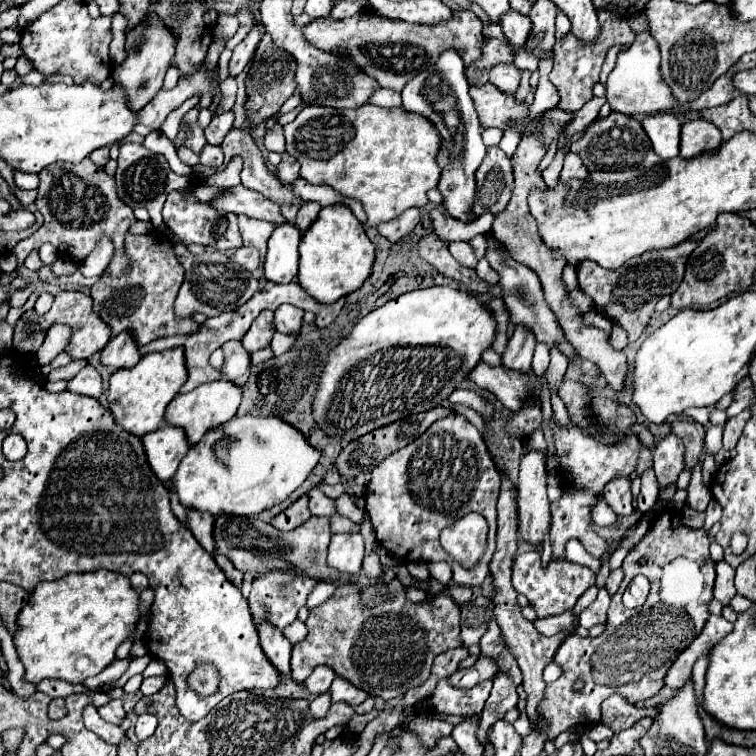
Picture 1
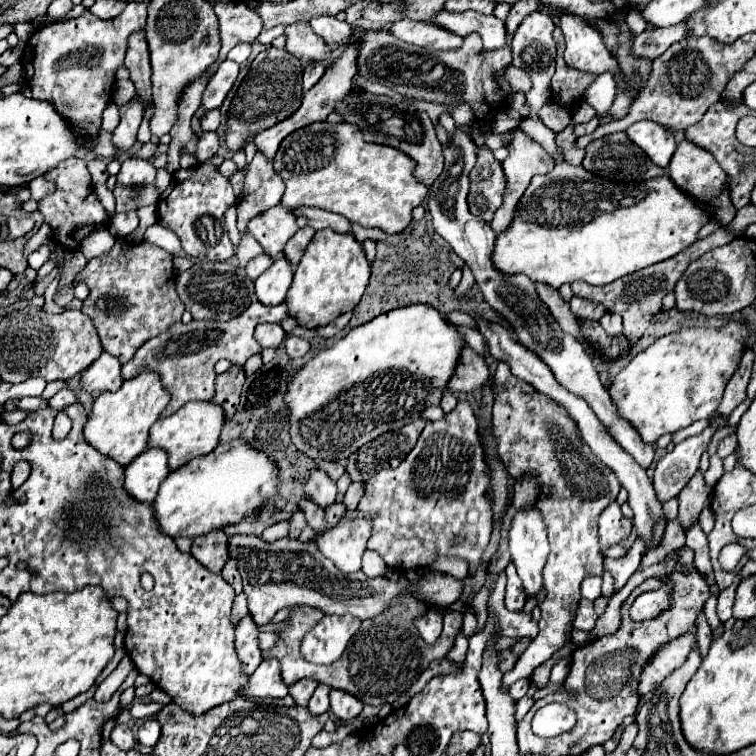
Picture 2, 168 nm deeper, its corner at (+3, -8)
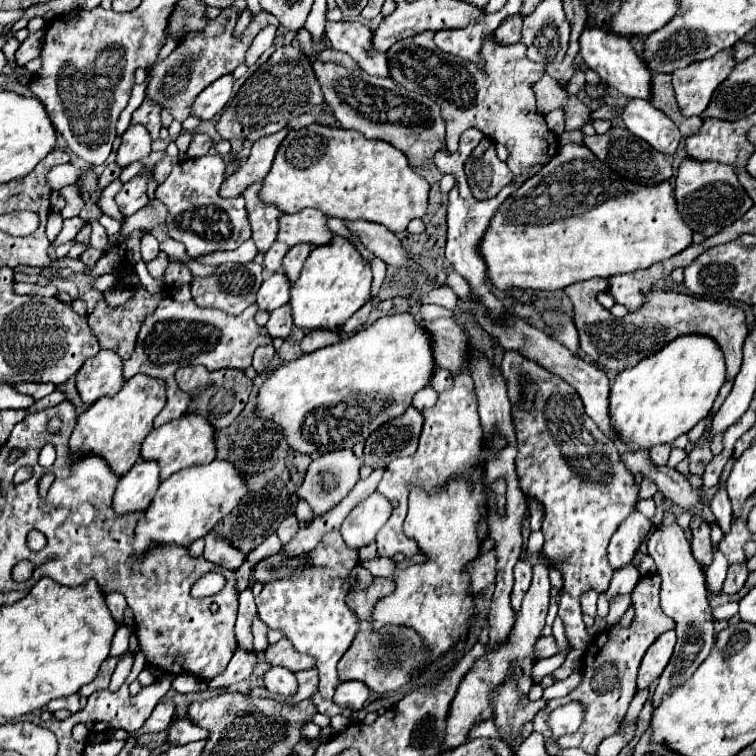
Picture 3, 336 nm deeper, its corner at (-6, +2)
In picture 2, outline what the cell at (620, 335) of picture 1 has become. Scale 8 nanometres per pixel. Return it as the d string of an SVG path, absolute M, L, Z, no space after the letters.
M606 312L602 318L600 318L600 324L602 328L610 334L610 336L618 336L622 332L622 318L618 314L610 314Z

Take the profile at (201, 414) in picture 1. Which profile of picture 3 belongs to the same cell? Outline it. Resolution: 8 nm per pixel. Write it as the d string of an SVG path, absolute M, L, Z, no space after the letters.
M181 416L173 422L163 424L161 428L153 430L141 444L141 458L143 460L155 460L159 464L159 478L161 482L167 480L171 474L195 466L195 464L209 464L215 458L215 442L213 442L215 430L203 416Z

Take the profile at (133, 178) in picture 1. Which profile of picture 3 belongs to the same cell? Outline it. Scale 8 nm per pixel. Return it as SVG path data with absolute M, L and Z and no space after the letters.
M145 174L123 184L119 194L115 196L115 202L117 202L117 206L125 218L135 214L137 210L141 210L147 204L147 192L145 190L147 190L147 176Z

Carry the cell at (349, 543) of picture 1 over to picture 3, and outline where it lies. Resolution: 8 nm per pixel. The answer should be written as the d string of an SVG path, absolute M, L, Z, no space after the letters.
M373 492L367 500L359 502L341 526L341 534L347 546L363 548L373 542L379 528L389 520L391 510L391 502L385 496L379 496L379 492Z

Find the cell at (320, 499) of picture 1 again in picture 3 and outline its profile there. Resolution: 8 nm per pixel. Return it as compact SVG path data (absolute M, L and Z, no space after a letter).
M289 516L289 518L285 518L285 520L279 524L279 528L277 528L277 536L279 536L279 540L281 540L283 544L287 544L287 542L295 536L297 530L299 530L299 522L297 522L297 518L295 518L295 516Z

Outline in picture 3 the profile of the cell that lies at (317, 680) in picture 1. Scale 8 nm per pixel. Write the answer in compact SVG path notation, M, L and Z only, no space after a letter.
M315 668L301 670L295 676L297 676L297 682L299 682L299 690L297 690L297 694L293 698L289 698L289 704L291 702L301 702L301 700L309 698L311 694L315 694L317 692L317 684L319 684L319 676L317 676Z

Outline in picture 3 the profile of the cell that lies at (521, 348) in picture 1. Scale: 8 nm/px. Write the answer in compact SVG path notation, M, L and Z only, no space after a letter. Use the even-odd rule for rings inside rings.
M505 352L503 362L501 362L501 372L507 380L509 398L513 404L513 426L515 426L517 450L519 450L515 458L519 486L527 498L533 498L543 504L543 510L545 510L543 552L547 554L551 564L563 574L563 582L565 582L563 596L559 602L559 616L565 622L565 634L567 634L569 644L577 650L585 650L591 644L591 636L587 634L587 630L583 630L585 624L581 620L579 598L587 590L597 590L601 594L609 588L613 570L609 568L609 562L607 562L607 544L615 528L619 528L619 524L635 510L635 504L639 502L639 486L635 484L633 474L625 468L615 444L607 436L603 436L597 424L585 414L583 402L579 394L575 392L575 388L571 388L571 384L547 372L539 364L525 360L519 352ZM523 374L527 374L529 380L535 382L537 386L537 396L535 396L535 404L531 412L525 412L523 408L517 406L521 398L521 390L527 384Z

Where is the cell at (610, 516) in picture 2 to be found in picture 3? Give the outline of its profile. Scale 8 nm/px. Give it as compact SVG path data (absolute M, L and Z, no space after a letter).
M635 510L617 528L617 532L613 534L613 538L609 542L609 566L613 570L619 570L619 568L635 562L639 544L647 538L649 532L651 532L651 520Z

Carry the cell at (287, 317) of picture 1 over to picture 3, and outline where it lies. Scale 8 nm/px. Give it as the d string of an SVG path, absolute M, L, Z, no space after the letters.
M313 330L313 332L307 332L305 338L301 340L301 352L303 354L311 354L319 348L325 348L325 346L331 346L335 342L339 342L341 336L337 332L331 332L331 330Z

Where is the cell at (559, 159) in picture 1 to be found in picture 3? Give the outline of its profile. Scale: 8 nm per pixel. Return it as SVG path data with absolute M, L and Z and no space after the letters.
M721 50L709 60L675 70L673 88L681 112L685 116L699 116L707 108L715 88L731 74L733 66L735 60L731 58L731 50Z

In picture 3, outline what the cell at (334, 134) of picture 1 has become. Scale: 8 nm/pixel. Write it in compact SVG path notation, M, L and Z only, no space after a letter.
M309 124L285 136L275 154L273 166L269 174L263 178L263 186L259 190L259 198L267 204L277 206L283 214L295 214L303 208L317 208L325 216L341 220L377 222L395 234L403 232L413 218L425 216L427 194L429 194L427 180L407 164L407 156L395 146L383 140L367 140L363 134L355 130L331 128L319 124Z

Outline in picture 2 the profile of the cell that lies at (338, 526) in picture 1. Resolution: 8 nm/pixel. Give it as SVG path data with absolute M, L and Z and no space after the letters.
M304 498L304 500L300 500L300 502L298 502L298 506L300 506L300 510L304 510L304 512L306 512L308 526L312 526L316 532L324 532L324 530L328 530L324 508L320 508L320 506L318 506L318 504L314 504L314 502L308 502L306 498Z

